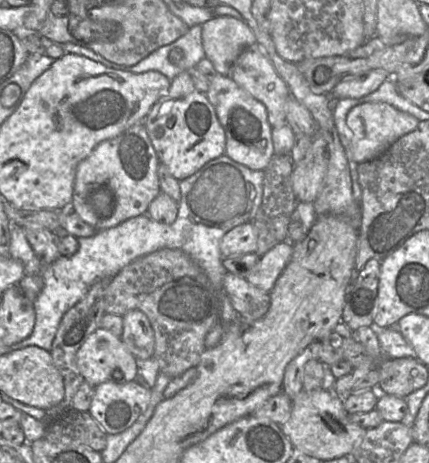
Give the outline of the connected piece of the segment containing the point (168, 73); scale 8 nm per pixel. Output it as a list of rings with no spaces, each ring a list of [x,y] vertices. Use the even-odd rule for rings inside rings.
[[[199,24],[189,27],[182,37],[158,48],[133,66],[113,63],[93,50],[73,43],[65,43],[61,46],[65,53],[85,56],[112,69],[131,73],[157,71],[170,80],[183,71],[195,68],[197,63],[205,57],[202,44],[202,25]]]

